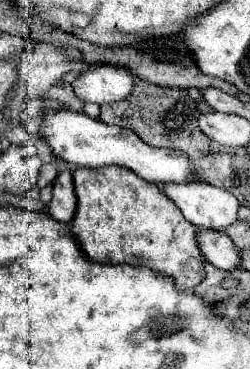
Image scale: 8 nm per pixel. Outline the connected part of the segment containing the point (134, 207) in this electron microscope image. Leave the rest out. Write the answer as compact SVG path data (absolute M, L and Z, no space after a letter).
M104 166L104 170L76 168L74 186L78 204L70 226L88 258L90 254L104 254L112 264L126 262L146 266L172 278L178 290L194 290L204 280L206 260L198 250L198 230L156 184L144 182L144 178L132 174L132 170Z

